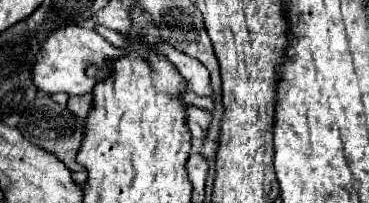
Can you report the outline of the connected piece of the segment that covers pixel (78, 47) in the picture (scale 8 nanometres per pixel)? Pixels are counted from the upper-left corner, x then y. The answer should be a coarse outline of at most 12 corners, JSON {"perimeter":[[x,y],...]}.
{"perimeter":[[50,31],[32,65],[44,93],[86,95],[92,63],[120,57],[96,31]]}

